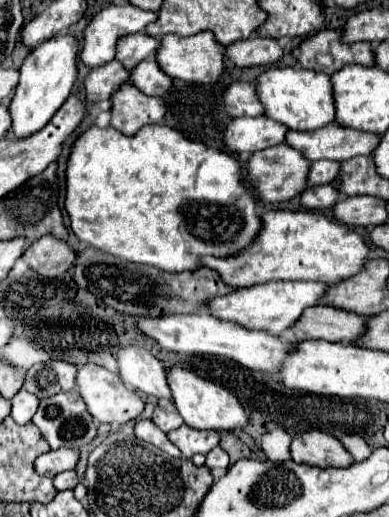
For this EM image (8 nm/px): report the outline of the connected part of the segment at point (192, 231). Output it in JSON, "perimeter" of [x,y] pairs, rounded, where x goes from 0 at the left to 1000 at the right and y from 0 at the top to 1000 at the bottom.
{"perimeter":[[[370,242],[350,261],[329,265],[308,253],[298,253],[293,246],[226,246],[180,284],[180,300],[175,300],[175,315],[170,315],[170,385],[165,385],[165,400],[175,408],[180,420],[180,443],[190,447],[190,455],[242,478],[257,482],[267,489],[283,489],[303,501],[319,505],[339,505],[339,509],[365,509],[365,513],[391,513],[406,516],[416,524],[478,524],[494,516],[514,516],[514,493],[550,493],[550,497],[586,497],[602,489],[617,489],[617,482],[627,485],[627,478],[638,478],[638,470],[658,458],[658,447],[668,447],[668,416],[658,412],[658,393],[648,381],[648,369],[627,358],[622,350],[622,335],[617,335],[617,319],[607,308],[596,308],[591,300],[530,284],[524,277],[504,277],[488,273],[478,265],[468,265],[452,250],[427,246],[427,242]]]}

